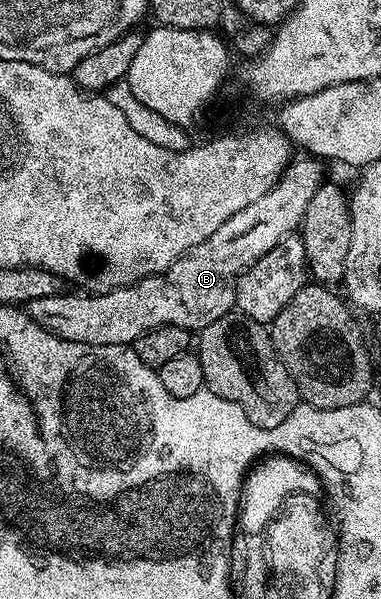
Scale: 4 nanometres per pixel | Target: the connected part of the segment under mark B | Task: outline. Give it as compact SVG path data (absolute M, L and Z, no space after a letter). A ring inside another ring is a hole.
M315 156L300 157L288 163L283 176L277 180L276 186L270 192L266 192L266 196L261 196L254 204L246 204L242 212L234 212L234 216L230 216L230 220L226 220L226 224L222 224L222 228L218 228L214 236L202 240L202 244L183 254L177 262L170 264L170 268L166 268L161 274L143 278L129 286L114 288L105 294L61 292L54 296L32 298L26 304L28 317L60 338L95 346L106 344L132 346L141 336L154 328L180 326L189 332L199 332L210 324L214 324L214 320L222 320L222 316L233 313L236 304L236 279L258 259L266 256L266 252L270 252L274 244L281 242L287 234L293 233L303 223L306 204L310 204L314 192L318 192L318 188L326 181L325 163L321 159Z

